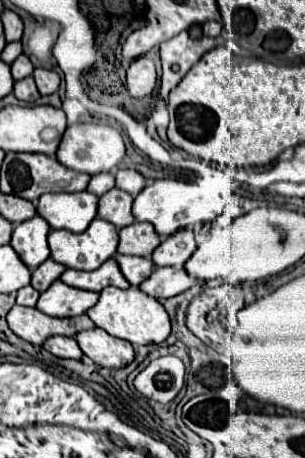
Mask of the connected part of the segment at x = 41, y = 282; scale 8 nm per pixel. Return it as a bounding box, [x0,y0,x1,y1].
[30,259,66,293]

